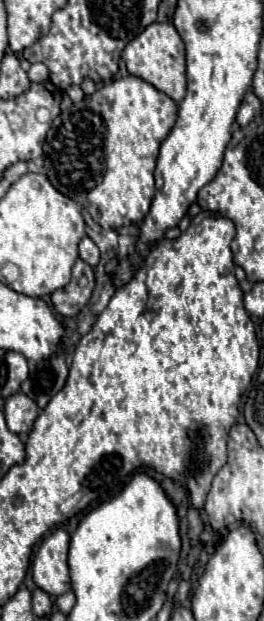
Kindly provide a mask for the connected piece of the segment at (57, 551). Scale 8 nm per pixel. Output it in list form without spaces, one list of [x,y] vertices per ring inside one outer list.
[[[56,529],[44,537],[34,555],[34,563],[32,563],[34,583],[54,597],[70,591],[70,575],[66,561],[68,543],[70,543],[68,533]]]

